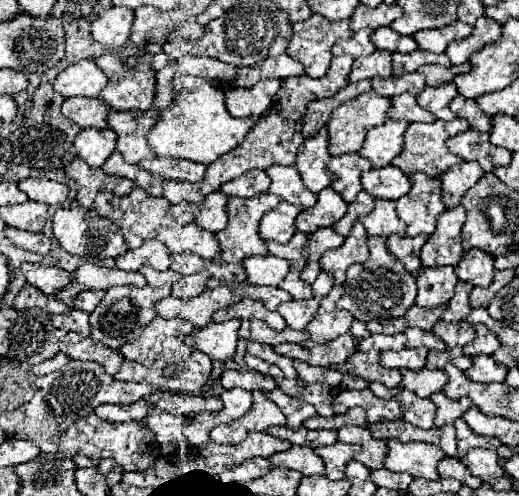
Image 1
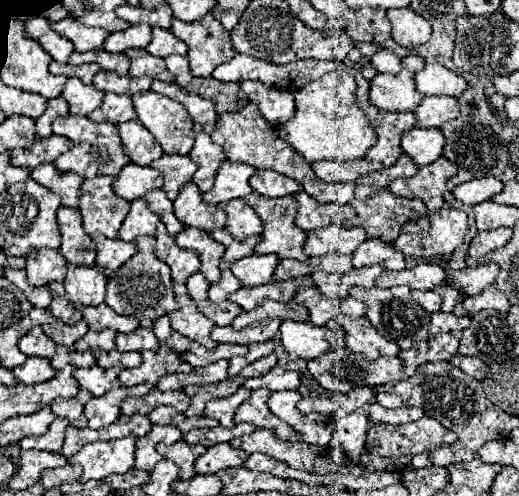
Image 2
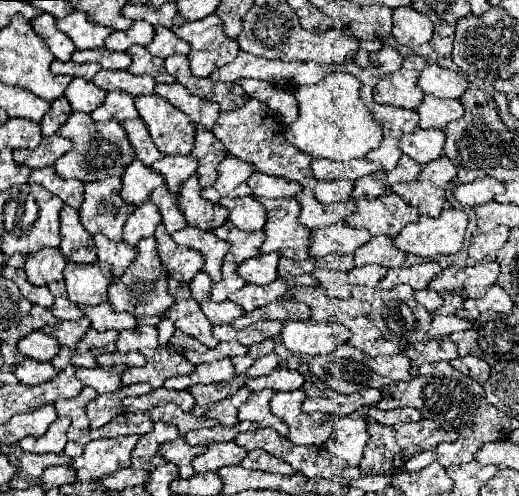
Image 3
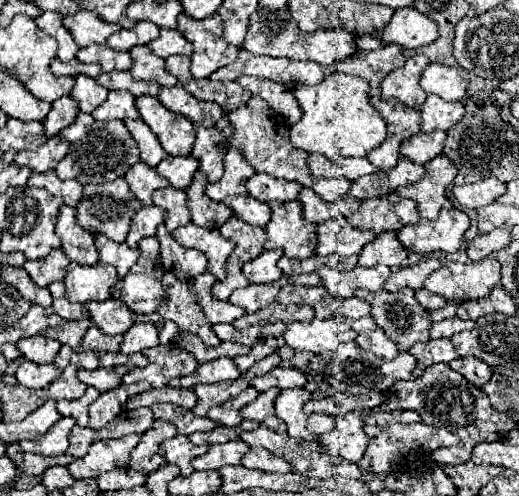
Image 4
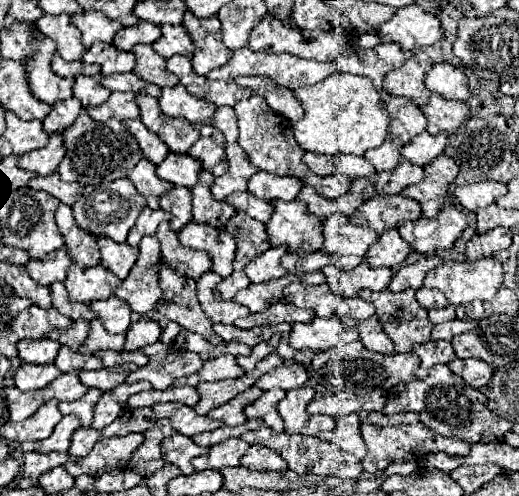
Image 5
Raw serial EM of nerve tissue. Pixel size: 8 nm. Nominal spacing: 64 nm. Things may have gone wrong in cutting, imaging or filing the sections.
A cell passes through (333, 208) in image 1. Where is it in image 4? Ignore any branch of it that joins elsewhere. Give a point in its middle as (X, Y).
(204, 213)

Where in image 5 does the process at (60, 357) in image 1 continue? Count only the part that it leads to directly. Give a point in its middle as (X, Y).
(477, 374)

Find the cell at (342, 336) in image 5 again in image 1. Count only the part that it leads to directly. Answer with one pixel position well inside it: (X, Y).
(219, 341)

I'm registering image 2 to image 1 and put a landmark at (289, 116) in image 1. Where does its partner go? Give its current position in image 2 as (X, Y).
(229, 116)

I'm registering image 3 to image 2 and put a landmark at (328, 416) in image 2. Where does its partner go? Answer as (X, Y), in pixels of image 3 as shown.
(328, 416)

